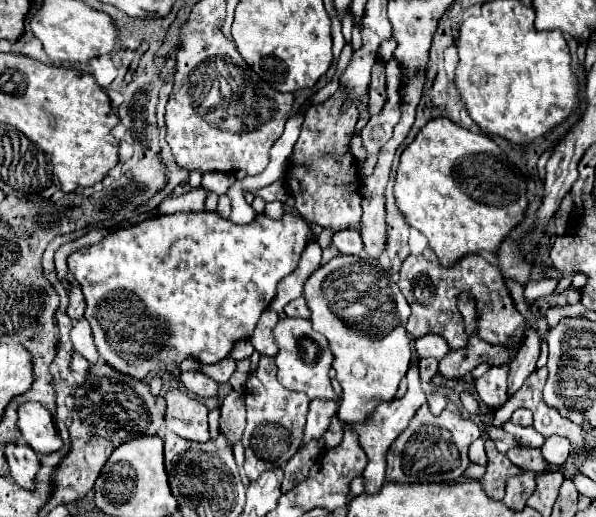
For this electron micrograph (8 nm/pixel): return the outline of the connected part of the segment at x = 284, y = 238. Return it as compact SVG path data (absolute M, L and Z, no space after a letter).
M199 211L199 213L175 213L175 215L163 215L163 217L151 217L147 221L141 221L137 225L129 225L125 229L119 229L117 233L113 235L107 235L103 237L97 245L91 245L91 247L85 247L85 249L79 249L75 253L69 255L67 259L67 265L69 265L69 271L75 275L75 279L81 283L81 289L83 289L83 295L85 295L85 319L89 321L91 325L91 331L93 331L93 339L95 339L95 347L97 347L97 353L101 357L101 361L105 361L109 367L113 367L115 371L127 375L127 377L135 377L139 381L145 381L147 375L155 373L155 375L161 375L161 373L169 373L171 377L179 377L181 371L179 371L179 365L193 357L201 363L219 363L221 359L225 359L233 345L241 339L249 339L253 335L253 329L261 317L261 313L265 309L269 309L273 297L275 297L275 291L277 291L277 283L289 275L291 271L295 271L299 259L301 259L301 253L303 249L307 247L309 241L313 241L313 231L309 227L309 223L301 217L301 215L295 215L295 213L285 213L281 219L269 219L267 215L257 215L251 223L247 225L235 225L231 223L229 219L223 219L221 215L213 213L213 211Z

